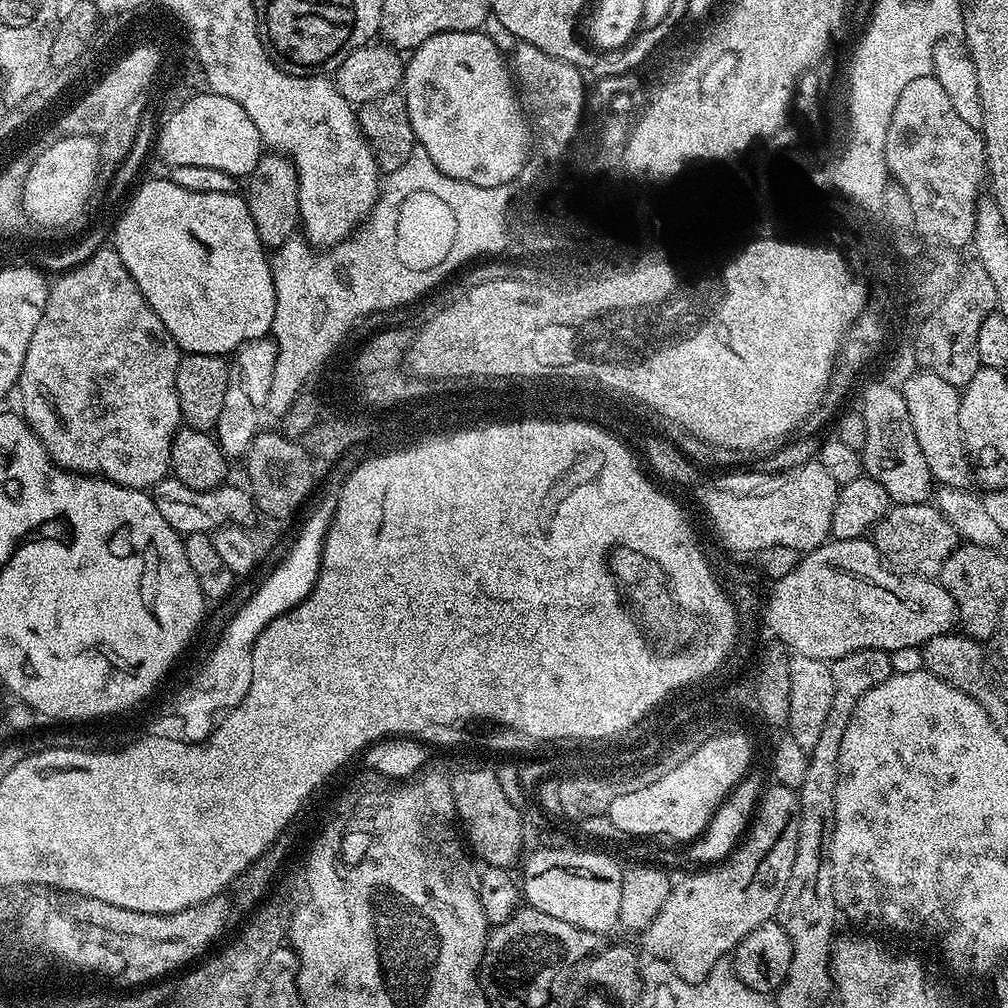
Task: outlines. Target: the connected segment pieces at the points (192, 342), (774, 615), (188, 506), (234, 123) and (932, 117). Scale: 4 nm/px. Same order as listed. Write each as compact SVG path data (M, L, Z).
M171 178L148 180L134 192L128 209L115 221L114 247L130 278L138 282L142 298L158 314L181 353L227 357L246 342L265 339L274 322L274 278L269 253L254 230L254 218L250 218L243 195L194 194L194 190L182 190Z
M861 538L858 540L829 539L827 542L821 544L820 547L812 549L810 552L803 553L803 555L799 557L796 568L790 570L788 574L780 580L775 581L771 586L773 588L772 593L768 596L768 605L765 603L762 608L763 623L768 623L768 625L766 625L767 631L778 634L780 643L784 644L787 649L796 651L798 656L818 658L825 662L837 660L846 654L854 654L858 650L882 650L886 653L892 653L896 650L903 650L906 647L919 648L930 638L949 635L949 633L953 631L954 625L958 620L956 600L950 598L950 594L940 585L940 583L926 576L901 574L899 571L893 570L886 563L878 549L873 546L871 539L868 538Z
M165 478L150 489L150 495L154 506L158 506L158 514L162 514L166 522L170 522L172 529L184 536L189 536L199 532L211 534L224 524L247 525L252 512L254 516L254 505L251 495L243 487L241 488L221 486L199 492L186 486L180 480Z
M204 90L201 96L193 94L179 116L159 125L154 148L172 168L210 166L214 170L226 170L226 174L237 178L247 178L262 155L258 126L250 122L250 114L238 102L211 90Z
M936 76L914 78L914 82L909 82L906 90L898 94L898 102L890 118L890 130L886 130L884 153L891 179L900 184L910 196L919 235L937 245L947 245L957 250L964 250L964 247L967 249L972 243L976 225L980 187L983 189L986 184L988 158L984 153L983 135L955 112L946 89Z

